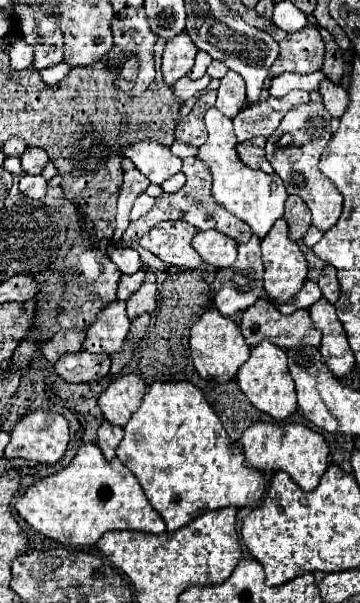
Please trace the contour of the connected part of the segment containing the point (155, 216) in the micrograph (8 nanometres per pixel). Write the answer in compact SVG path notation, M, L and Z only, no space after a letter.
M186 158L186 160L184 160L184 166L182 166L182 172L186 174L186 184L184 184L178 192L174 192L174 194L164 194L162 198L158 198L158 200L156 200L156 206L154 206L146 216L142 216L142 218L138 218L138 220L134 220L134 222L130 222L130 226L126 228L126 232L124 232L124 236L122 236L122 242L124 242L126 246L130 246L132 242L138 242L152 226L156 226L156 224L162 222L162 220L186 220L188 224L196 226L198 230L210 230L210 228L214 228L214 230L218 230L218 232L222 232L222 234L234 238L236 242L248 242L250 236L252 236L250 226L248 226L246 222L242 222L240 218L236 218L234 214L228 214L224 208L220 208L220 206L214 202L214 198L212 198L212 194L210 194L212 178L210 178L210 174L208 174L208 168L206 168L198 158Z

